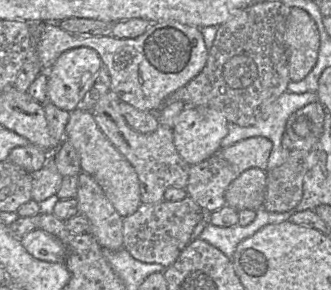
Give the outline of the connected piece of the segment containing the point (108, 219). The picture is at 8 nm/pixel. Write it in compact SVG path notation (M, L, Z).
M85 172L78 175L76 200L78 214L84 215L88 219L88 233L95 238L98 244L103 249L119 250L123 248L123 217L113 207L100 185Z

